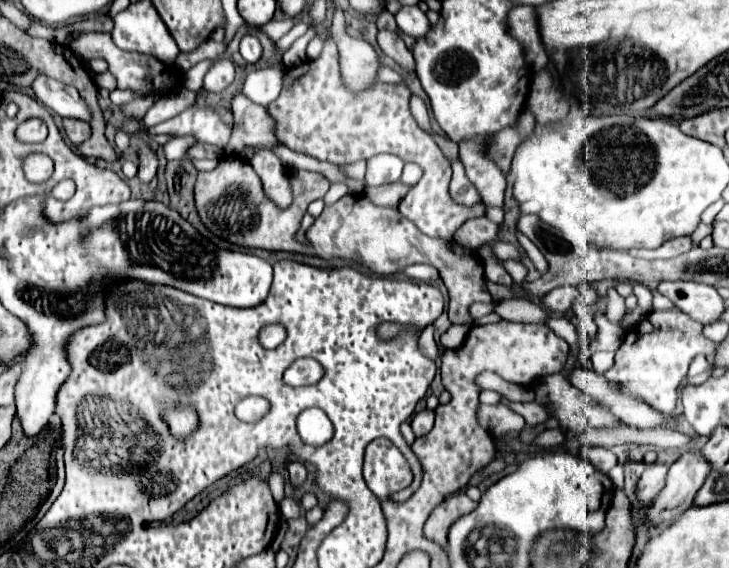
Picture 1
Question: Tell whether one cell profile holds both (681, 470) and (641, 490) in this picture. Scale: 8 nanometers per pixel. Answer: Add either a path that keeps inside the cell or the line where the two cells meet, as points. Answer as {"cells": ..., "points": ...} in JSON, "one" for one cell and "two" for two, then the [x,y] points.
{"cells":"two","points":[[650,505],[651,502],[654,502],[654,499],[658,497],[660,491],[662,491],[662,489],[665,487],[670,461]]}

